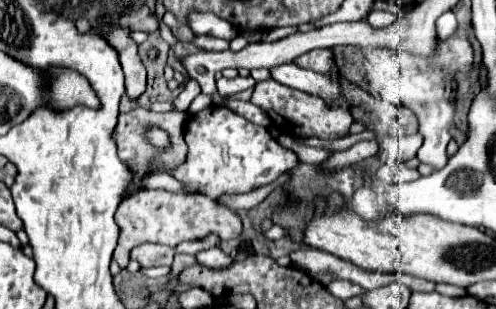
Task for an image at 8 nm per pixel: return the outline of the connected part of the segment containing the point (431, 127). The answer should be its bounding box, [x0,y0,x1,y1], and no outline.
[364,27,474,169]

